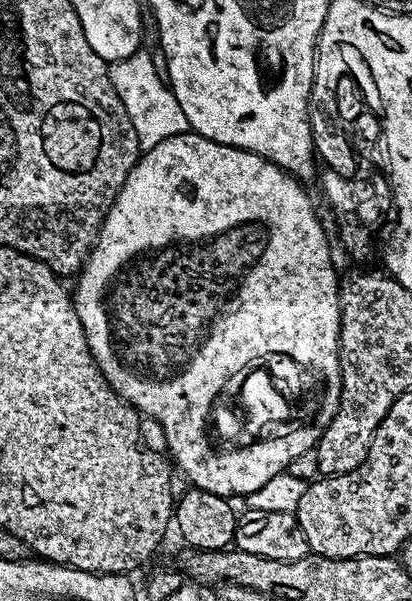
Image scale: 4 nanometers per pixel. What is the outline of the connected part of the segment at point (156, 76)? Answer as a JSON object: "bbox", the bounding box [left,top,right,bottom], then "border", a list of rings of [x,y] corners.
{"bbox":[108,50,189,149],"border":[[[147,50],[130,54],[130,58],[111,61],[108,73],[110,82],[114,82],[114,90],[118,90],[118,98],[122,98],[122,106],[126,106],[126,114],[130,114],[130,122],[134,122],[141,149],[153,148],[158,142],[166,142],[166,138],[189,131],[188,119],[182,114],[182,106],[178,106],[178,98],[174,98],[167,79],[161,69],[160,72],[156,69]]]}

